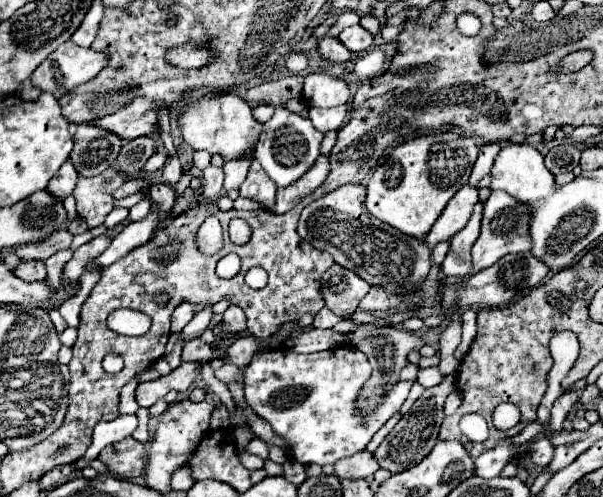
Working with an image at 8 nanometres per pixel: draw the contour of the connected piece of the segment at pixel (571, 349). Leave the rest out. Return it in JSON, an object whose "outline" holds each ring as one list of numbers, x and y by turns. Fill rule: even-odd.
{"outline":[[559,332,551,338,551,356,553,356,555,364,549,370,549,376,547,376,547,386,549,388,543,396,543,402,537,408,537,420,541,420,547,426,545,434,549,434,549,410,551,410,553,402,559,398,559,394,569,390,569,388,561,388,561,380,567,376,567,372,573,366,577,354,579,354,579,342,577,342,573,332]]}

